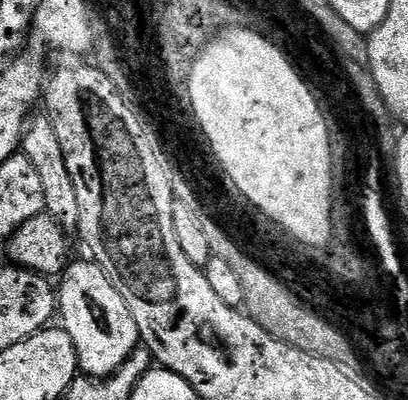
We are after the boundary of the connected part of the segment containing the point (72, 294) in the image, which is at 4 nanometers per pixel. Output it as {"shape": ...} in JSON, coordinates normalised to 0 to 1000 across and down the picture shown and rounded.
{"shape":[[[174,655],[147,698],[154,708],[137,728],[137,778],[147,798],[152,788],[152,825],[176,843],[176,863],[186,863],[194,930],[225,948],[262,948],[343,865],[333,800],[314,763],[304,763],[304,743],[284,733],[284,713],[275,713],[238,658]]]}

